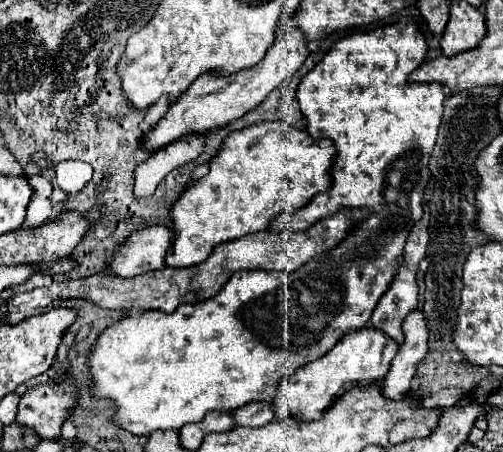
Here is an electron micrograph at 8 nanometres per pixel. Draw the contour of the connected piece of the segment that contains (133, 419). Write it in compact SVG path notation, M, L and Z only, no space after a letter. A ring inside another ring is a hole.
M402 16L394 25L385 25L384 28L378 28L374 32L352 32L352 34L344 36L342 40L338 40L332 46L332 50L322 58L322 62L318 62L314 66L314 70L308 72L302 78L302 82L298 84L298 102L300 102L300 110L302 110L302 114L306 118L306 132L310 136L314 136L314 138L328 138L336 146L336 158L334 158L334 166L332 166L332 184L330 184L330 190L326 190L322 194L316 194L302 210L298 210L294 214L278 214L278 218L270 224L270 232L308 230L318 220L328 218L328 216L340 212L342 208L370 208L370 216L366 220L358 222L338 246L334 246L326 254L320 254L318 258L306 262L302 268L298 268L298 270L294 270L290 274L266 272L266 270L234 272L232 278L226 282L226 286L214 298L208 298L208 300L196 302L196 304L182 304L172 314L166 314L162 310L148 310L148 312L142 312L138 316L130 314L130 316L118 320L116 324L108 326L102 332L102 336L94 342L94 346L90 348L90 356L88 356L90 392L96 398L108 398L108 400L114 402L112 422L116 426L132 432L134 436L150 436L156 430L180 430L188 422L200 422L206 416L206 412L210 412L210 410L232 412L232 410L236 410L236 408L240 408L244 404L250 404L250 402L270 402L274 398L274 390L276 390L274 384L278 384L284 376L290 376L298 368L302 368L304 364L322 358L330 348L336 346L336 342L344 334L370 326L370 318L372 318L372 312L374 312L378 300L390 288L390 282L392 282L394 274L398 272L400 256L404 254L404 246L406 246L406 240L410 236L410 230L424 214L424 210L422 210L424 194L422 192L426 190L426 186L430 182L428 160L430 160L430 154L434 150L436 134L438 134L440 120L442 120L444 90L438 84L408 84L406 80L408 80L408 74L424 62L426 50L428 50L428 46L426 46L424 34L418 30L418 26L414 24L412 17Z

